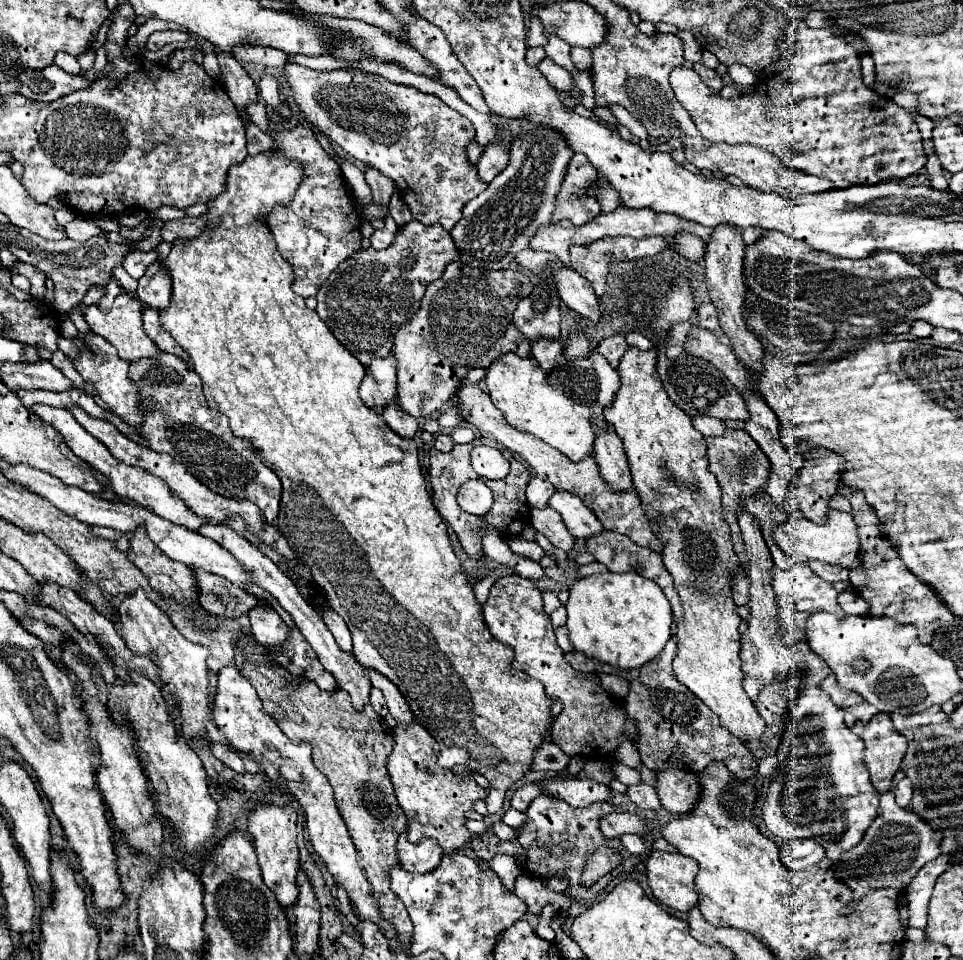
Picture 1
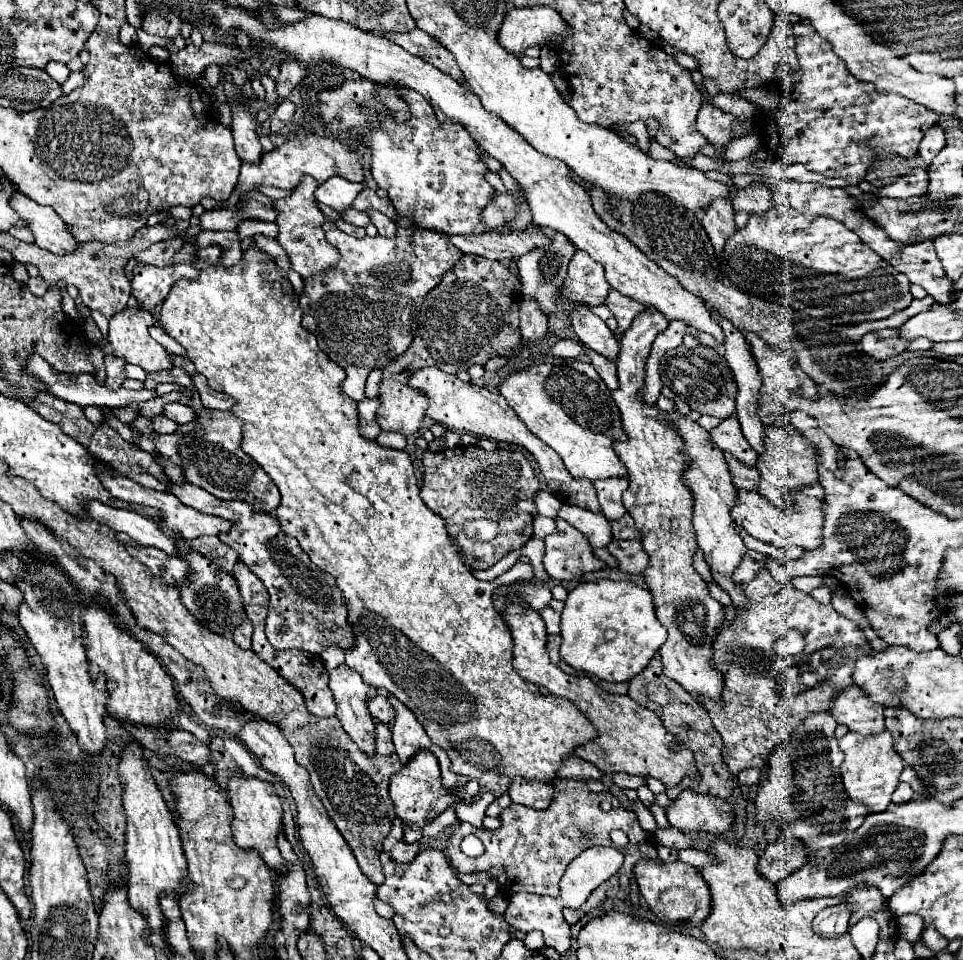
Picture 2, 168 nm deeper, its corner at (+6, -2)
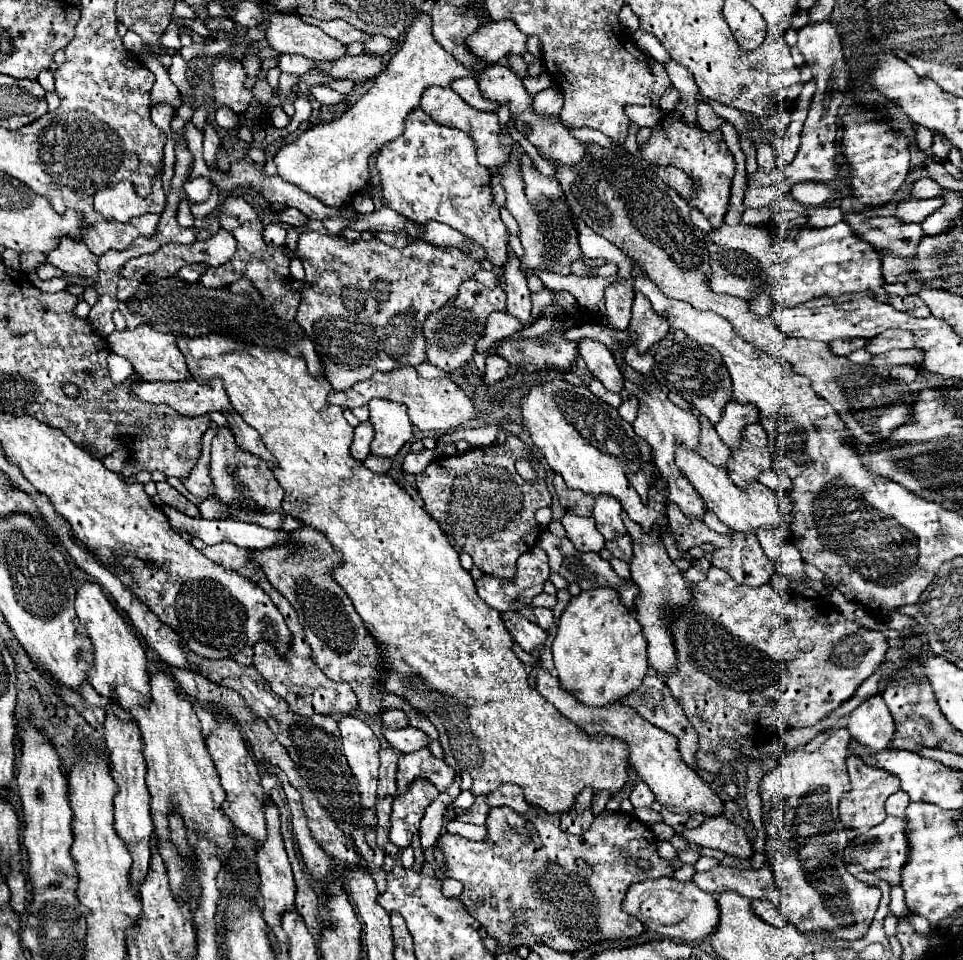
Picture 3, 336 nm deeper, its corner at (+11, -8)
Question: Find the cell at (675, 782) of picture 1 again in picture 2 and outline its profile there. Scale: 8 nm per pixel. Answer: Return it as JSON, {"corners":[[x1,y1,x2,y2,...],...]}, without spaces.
{"corners":[[686,790,670,804,666,810,670,826,684,832,706,832,706,834,722,834,728,832,734,824,732,808,708,794,696,794]]}

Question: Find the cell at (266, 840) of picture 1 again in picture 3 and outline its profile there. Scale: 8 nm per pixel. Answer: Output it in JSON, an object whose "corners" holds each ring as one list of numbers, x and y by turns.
{"corners":[[217,714,217,722,219,722,219,728,207,738,207,750,213,758,213,764,221,778,221,786,227,794,227,802,223,804,223,814,229,816,231,822,249,838,253,838,257,844,263,844,267,838,267,830,265,830,267,798,259,782,257,764,253,762,239,728,225,714]]}

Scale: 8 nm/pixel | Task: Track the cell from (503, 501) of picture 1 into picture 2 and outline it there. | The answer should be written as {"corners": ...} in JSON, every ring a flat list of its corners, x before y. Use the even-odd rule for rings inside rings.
{"corners":[[456,446,440,452,426,450,422,456,422,466,422,500,432,512,446,520,448,534,460,548,466,566,488,570,508,552,520,550,532,538,532,520,536,516,534,496,540,492,540,480,524,452,510,450,510,446,496,448,494,452,486,452,478,446],[472,518,494,520,498,524,496,538,490,542,480,542,464,536,464,520]]}

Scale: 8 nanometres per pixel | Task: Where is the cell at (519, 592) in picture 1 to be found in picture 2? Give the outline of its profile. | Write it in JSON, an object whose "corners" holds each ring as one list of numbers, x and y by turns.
{"corners":[[506,606,502,614,514,638,514,670,528,682,546,688,550,694,564,696,578,706,578,710,598,730,598,738,576,750,578,758,592,762,604,774,626,772,632,776,650,776,660,780,666,788,674,788,682,778,692,776,698,780,694,754,682,740,670,734,654,712,638,706,626,694,610,694,598,686,598,680,588,676,570,676,554,666,546,652,546,630,540,614,526,606]]}

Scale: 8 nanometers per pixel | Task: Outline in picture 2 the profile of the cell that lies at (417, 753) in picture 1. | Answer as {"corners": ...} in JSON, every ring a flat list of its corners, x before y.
{"corners":[[418,752,406,766,402,766,402,770,398,774,392,776,390,780,390,798,394,802,396,814,400,816,402,824,404,824,404,840,406,842,416,842,422,836,422,828,426,826,426,816,432,808,432,802,436,798,440,798,442,794,453,794,456,799,466,798,466,796,476,796,480,792,478,781,471,780,465,784,462,790,446,790,442,788,440,768,438,762,434,758,432,752]]}

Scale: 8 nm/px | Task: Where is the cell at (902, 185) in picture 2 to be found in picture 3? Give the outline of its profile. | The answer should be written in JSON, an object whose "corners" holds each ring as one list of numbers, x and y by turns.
{"corners":[[921,178,921,180,917,180,913,186,911,186,911,192,909,192,909,196,911,198,935,198,937,196,937,192,941,192,941,188,939,188,939,184,935,182,935,180,931,180,931,178]]}

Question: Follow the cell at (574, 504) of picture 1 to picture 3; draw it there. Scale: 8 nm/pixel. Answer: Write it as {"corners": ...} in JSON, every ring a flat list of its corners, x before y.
{"corners":[[565,514,561,518,561,524,565,526,567,538,575,544,581,552,601,552,605,546,605,538,595,528,593,518,581,518,573,514]]}

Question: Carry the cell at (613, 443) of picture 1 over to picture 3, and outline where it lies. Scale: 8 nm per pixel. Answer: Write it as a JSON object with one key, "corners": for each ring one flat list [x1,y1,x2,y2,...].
{"corners":[[609,494,595,496,593,518,597,522,597,530,605,536,605,540,613,540,627,532,621,520,621,502]]}

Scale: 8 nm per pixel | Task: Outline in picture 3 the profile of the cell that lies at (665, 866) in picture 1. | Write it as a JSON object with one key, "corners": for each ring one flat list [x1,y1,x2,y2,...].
{"corners":[[657,878,637,882,629,888,623,908,625,912,637,916,637,920,641,920,649,930,655,930,665,938,681,942,707,938,717,928,719,922,719,906,713,894,701,890,693,880,679,882,675,878]]}

